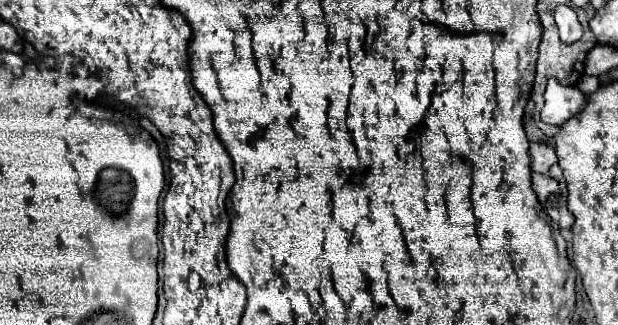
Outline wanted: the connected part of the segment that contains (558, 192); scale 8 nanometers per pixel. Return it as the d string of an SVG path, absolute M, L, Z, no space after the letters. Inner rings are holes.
M533 173L531 181L533 181L533 191L537 193L537 199L543 205L543 209L547 211L547 215L561 229L569 229L575 219L567 209L565 181L559 181L559 179L553 179L549 175L541 175L541 173Z

